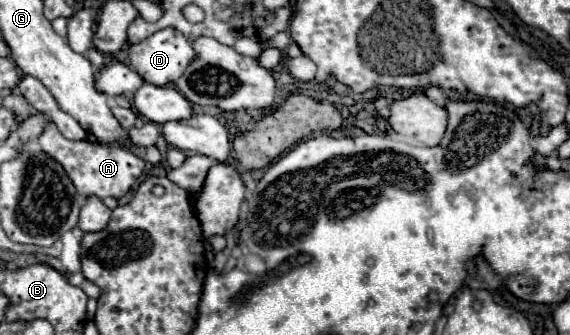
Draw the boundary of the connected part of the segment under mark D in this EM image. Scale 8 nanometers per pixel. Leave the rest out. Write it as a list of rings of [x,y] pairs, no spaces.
[[[168,27],[168,29],[156,31],[152,37],[146,37],[136,45],[130,45],[128,57],[132,67],[140,73],[140,77],[144,77],[144,81],[162,87],[162,85],[174,83],[186,71],[186,67],[194,59],[194,49],[192,49],[192,41],[188,41],[178,29]]]

